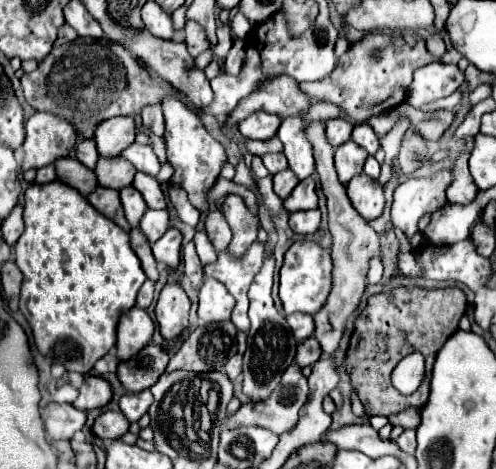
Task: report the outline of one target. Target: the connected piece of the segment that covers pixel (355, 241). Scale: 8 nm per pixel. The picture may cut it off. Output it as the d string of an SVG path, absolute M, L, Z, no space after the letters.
M312 122L306 126L306 136L314 148L314 158L316 158L316 172L320 174L320 184L322 192L328 200L328 228L332 234L332 262L334 262L334 288L322 306L314 314L314 338L322 346L322 356L332 356L334 350L338 348L338 342L344 332L346 318L358 308L362 292L366 288L366 272L368 272L368 262L372 256L380 256L380 238L378 234L370 228L370 224L354 210L346 196L346 186L338 180L336 168L334 168L334 148L326 140L326 124L324 122Z

